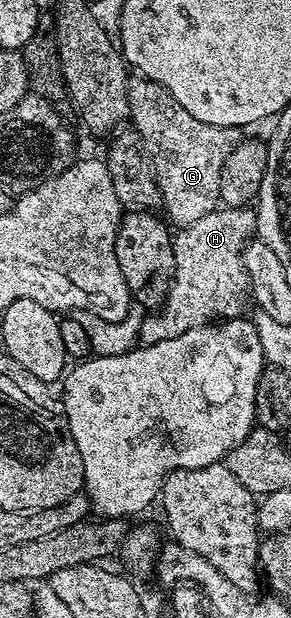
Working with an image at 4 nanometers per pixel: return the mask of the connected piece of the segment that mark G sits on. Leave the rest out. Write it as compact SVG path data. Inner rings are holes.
M132 78L128 85L128 97L131 106L129 119L139 131L139 136L143 138L143 148L147 150L151 168L155 170L155 180L163 198L161 207L162 210L167 210L166 218L172 224L184 225L198 221L211 210L218 208L221 203L221 169L229 153L233 153L235 146L241 142L240 128L209 125L205 121L197 121L193 113L186 111L185 105L178 103L161 84L154 83L151 79Z

